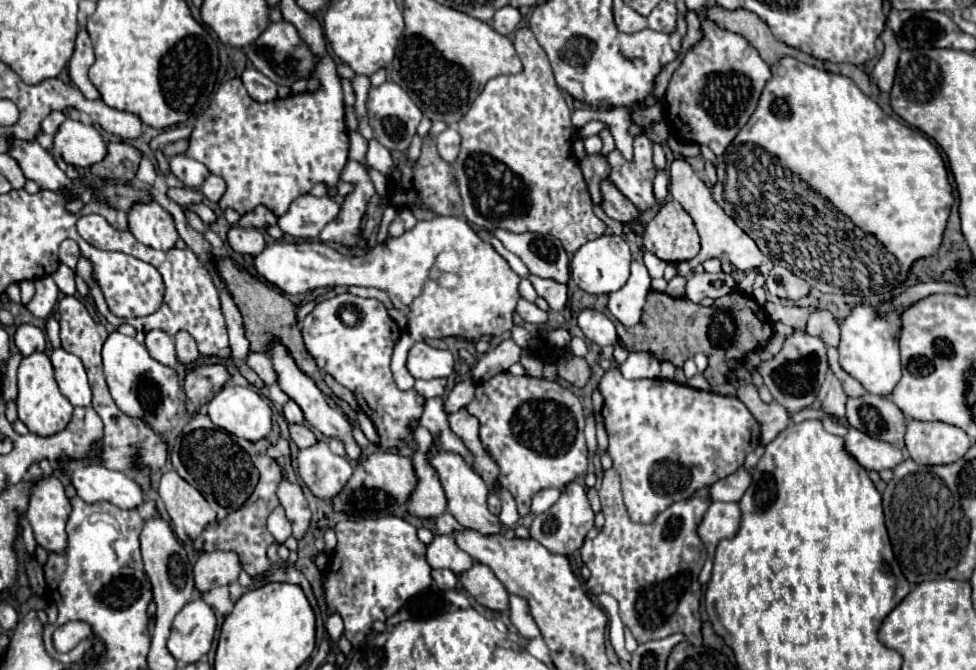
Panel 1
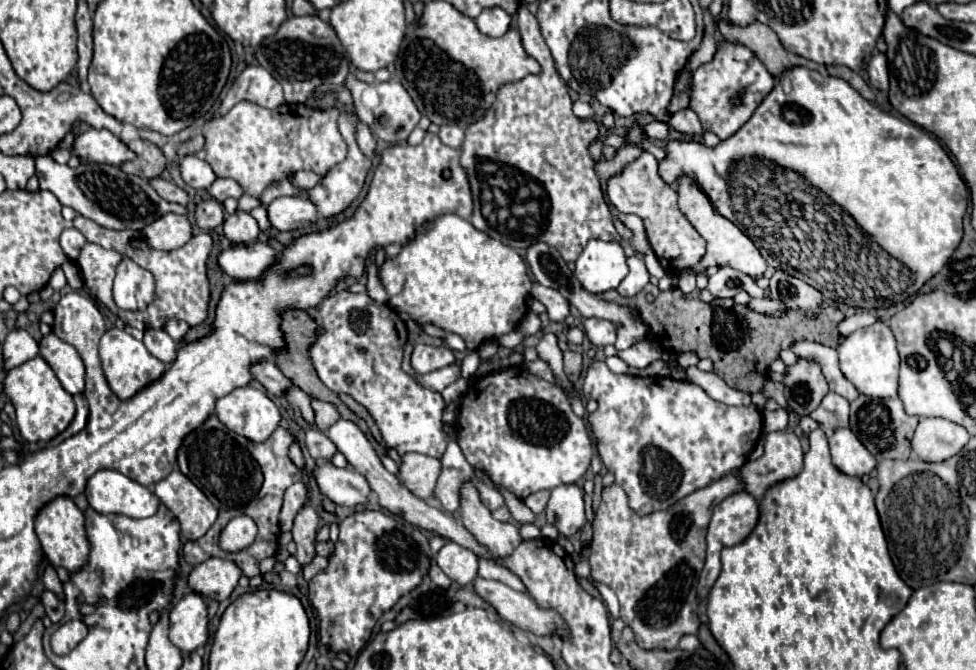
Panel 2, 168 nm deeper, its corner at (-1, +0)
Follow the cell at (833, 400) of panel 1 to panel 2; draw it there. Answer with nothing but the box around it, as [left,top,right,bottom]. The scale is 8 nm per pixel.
[810,392,850,430]

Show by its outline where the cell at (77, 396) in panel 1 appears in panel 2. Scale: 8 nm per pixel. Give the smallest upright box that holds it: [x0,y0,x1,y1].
[40,334,86,396]

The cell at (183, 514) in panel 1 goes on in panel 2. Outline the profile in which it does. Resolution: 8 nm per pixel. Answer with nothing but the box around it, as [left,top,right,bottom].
[154,470,218,540]

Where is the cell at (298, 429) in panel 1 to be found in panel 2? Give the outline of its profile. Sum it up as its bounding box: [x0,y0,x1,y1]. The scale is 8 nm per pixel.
[304,428,336,460]

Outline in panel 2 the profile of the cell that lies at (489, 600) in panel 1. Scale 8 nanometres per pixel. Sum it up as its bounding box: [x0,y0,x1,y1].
[472,576,566,636]

